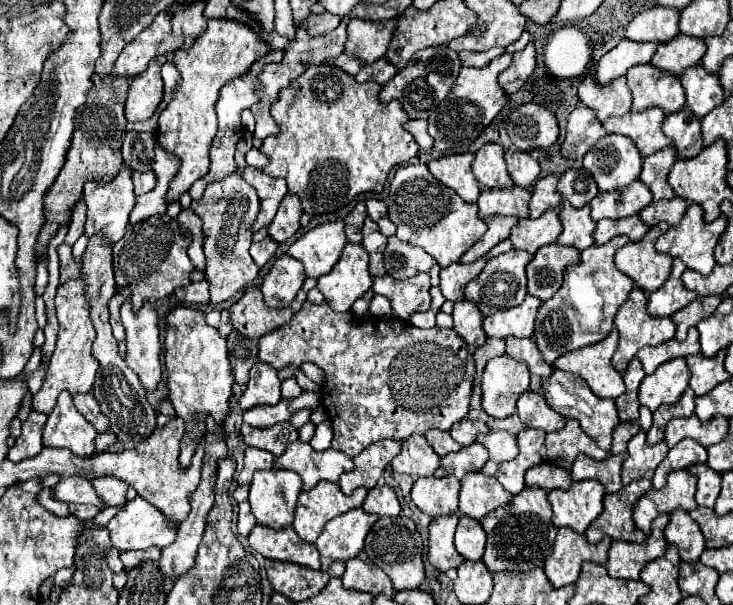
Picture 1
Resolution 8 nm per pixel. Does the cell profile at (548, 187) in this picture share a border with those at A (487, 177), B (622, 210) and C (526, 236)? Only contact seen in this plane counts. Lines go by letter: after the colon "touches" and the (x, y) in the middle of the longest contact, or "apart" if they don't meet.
A: apart
B: apart
C: touches (545, 211)

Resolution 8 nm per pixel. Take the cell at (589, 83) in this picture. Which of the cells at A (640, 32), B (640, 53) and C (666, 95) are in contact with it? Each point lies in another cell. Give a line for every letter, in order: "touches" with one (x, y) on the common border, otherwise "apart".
A: apart
B: touches (608, 82)
C: touches (630, 92)

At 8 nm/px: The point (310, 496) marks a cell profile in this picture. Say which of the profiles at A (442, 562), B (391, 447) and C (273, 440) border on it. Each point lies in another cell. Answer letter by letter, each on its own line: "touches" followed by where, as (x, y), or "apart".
A: apart
B: touches (352, 490)
C: apart

